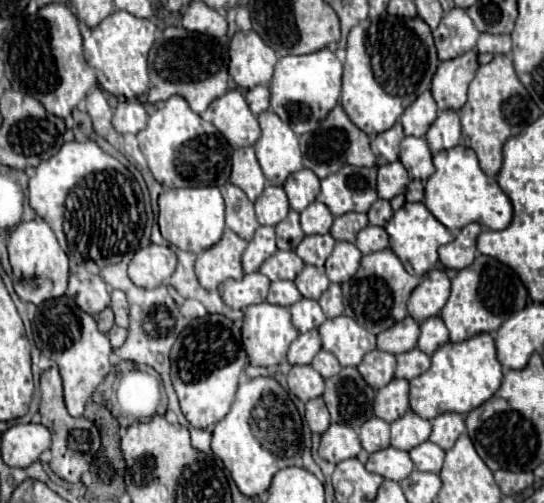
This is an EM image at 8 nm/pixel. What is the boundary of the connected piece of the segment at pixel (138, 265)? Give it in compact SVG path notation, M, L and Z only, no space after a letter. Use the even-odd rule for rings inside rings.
M151 244L135 252L129 264L129 278L141 288L157 288L171 278L177 266L177 254L169 246Z

